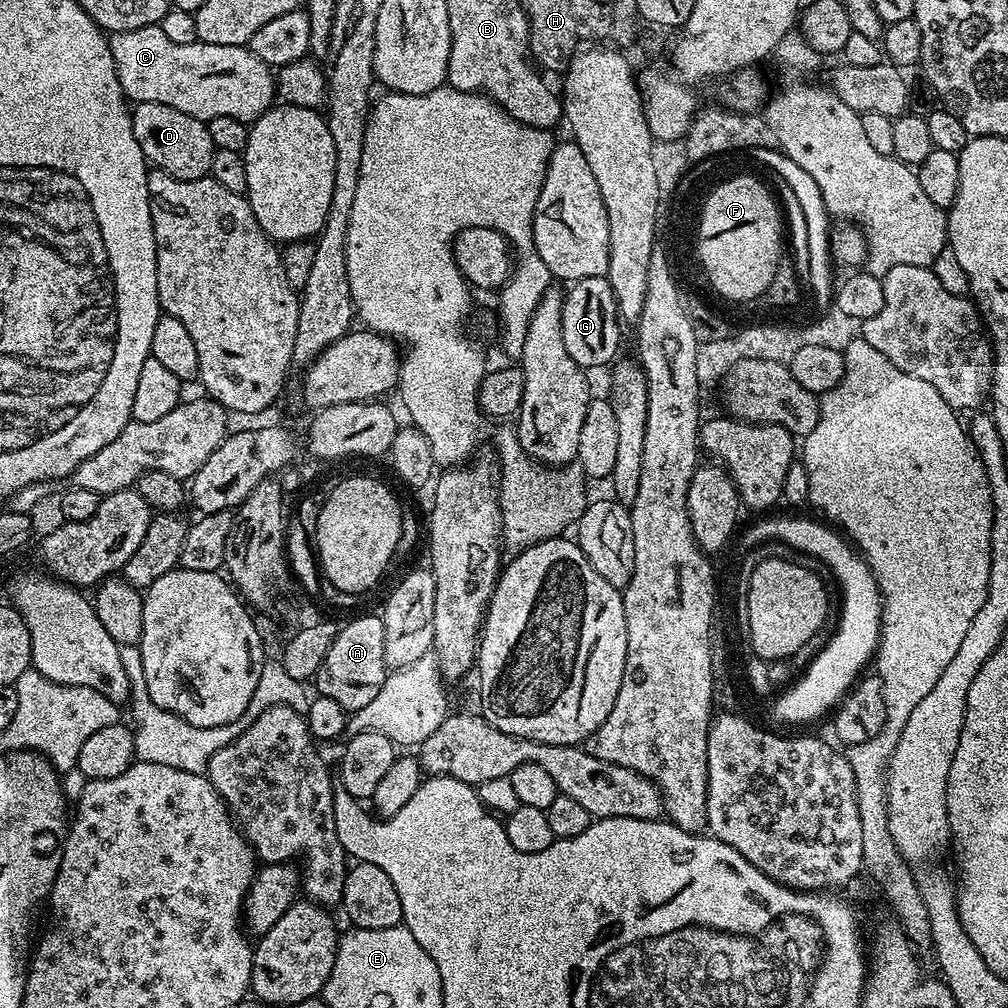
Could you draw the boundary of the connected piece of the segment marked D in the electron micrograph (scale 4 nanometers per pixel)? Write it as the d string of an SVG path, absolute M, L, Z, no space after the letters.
M142 102L131 109L134 138L138 138L138 146L142 146L142 154L153 169L170 174L179 180L202 180L212 171L212 139L207 123L198 118L190 118L190 114L182 114L182 110L174 110L174 106L162 106L162 102Z

